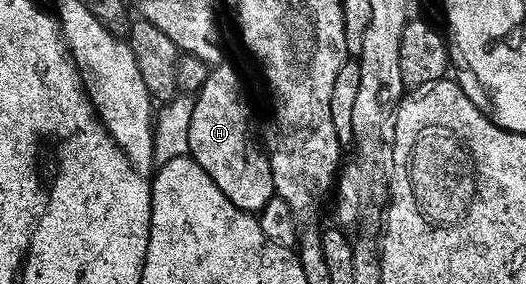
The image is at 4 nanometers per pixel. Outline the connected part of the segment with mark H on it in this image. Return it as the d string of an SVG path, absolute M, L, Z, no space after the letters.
M221 61L211 68L206 77L206 85L202 85L200 91L194 95L194 111L190 122L189 131L189 152L206 173L210 173L210 181L218 185L218 189L242 211L259 213L276 195L274 189L274 177L270 173L267 154L256 139L252 136L252 123L248 120L248 99L244 96L244 83L240 75L228 64L228 61Z

